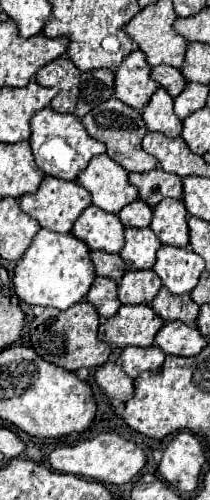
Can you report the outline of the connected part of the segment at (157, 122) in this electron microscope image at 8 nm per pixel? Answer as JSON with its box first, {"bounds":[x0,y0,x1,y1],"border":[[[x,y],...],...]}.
{"bounds":[142,87,182,137],"border":[[[162,87],[152,95],[142,115],[150,131],[160,131],[168,137],[178,137],[182,133],[182,121],[174,113],[174,99]]]}

